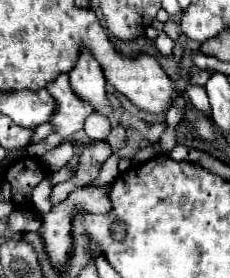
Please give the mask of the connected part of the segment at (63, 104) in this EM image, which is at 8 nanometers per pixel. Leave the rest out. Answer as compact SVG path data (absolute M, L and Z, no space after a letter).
M66 73L58 75L52 83L46 85L46 89L52 95L52 99L56 101L56 113L50 119L50 125L54 125L54 133L36 145L28 145L28 155L36 157L36 159L40 159L48 149L56 147L62 139L80 131L84 127L84 119L92 113L90 107L86 107L74 95L74 91L70 91Z

